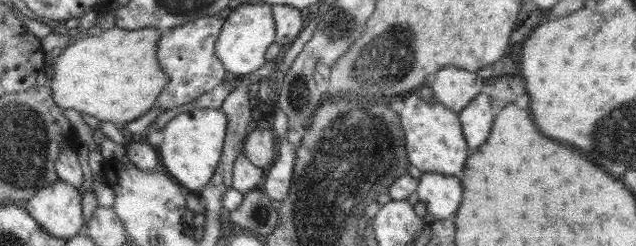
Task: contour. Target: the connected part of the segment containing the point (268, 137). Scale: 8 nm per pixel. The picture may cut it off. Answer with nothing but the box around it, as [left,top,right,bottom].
[243,129,278,168]

